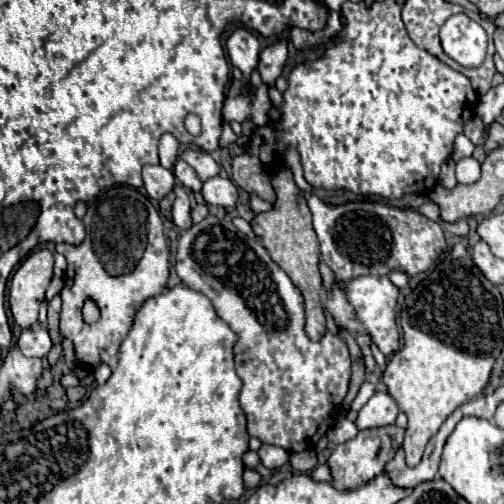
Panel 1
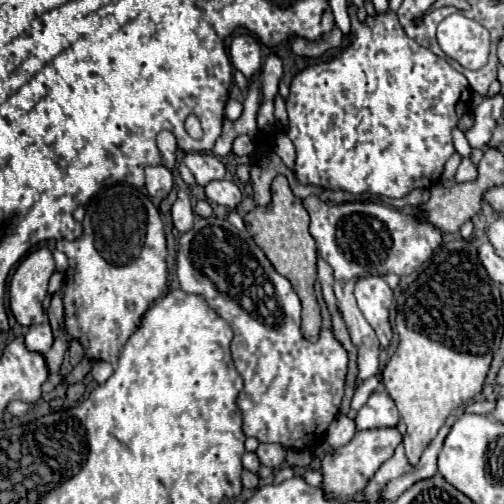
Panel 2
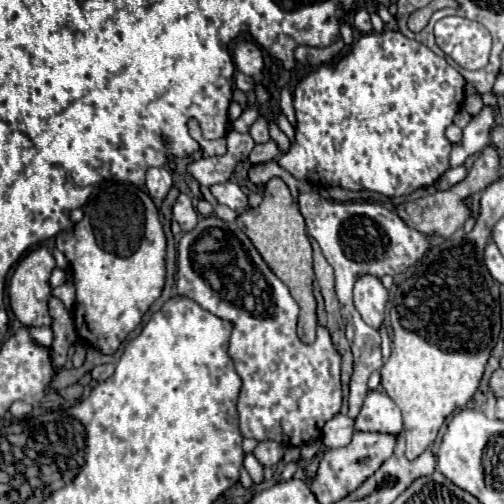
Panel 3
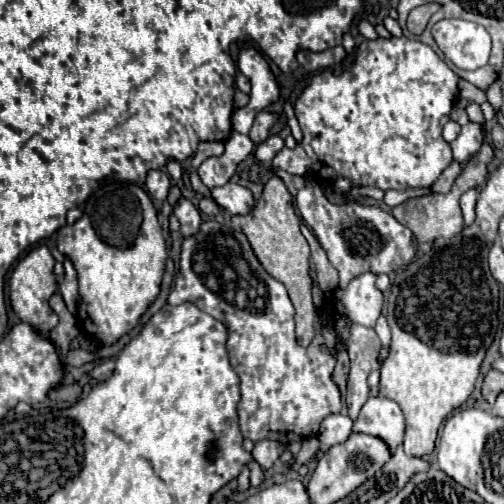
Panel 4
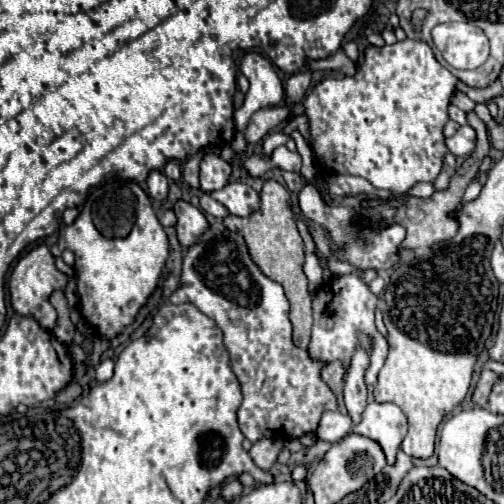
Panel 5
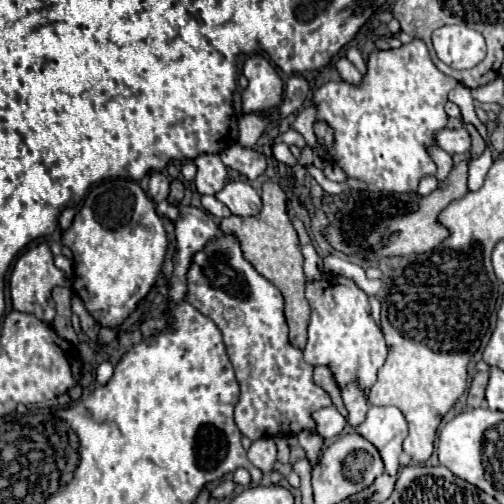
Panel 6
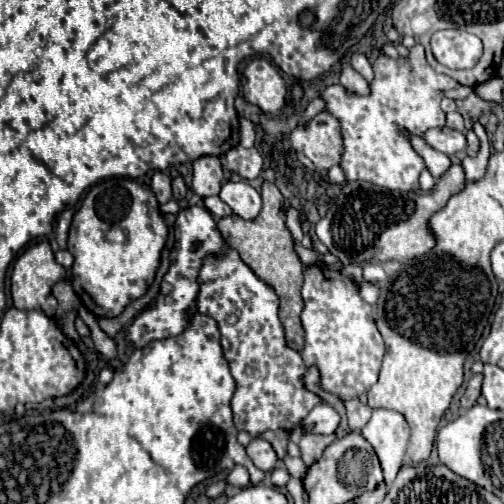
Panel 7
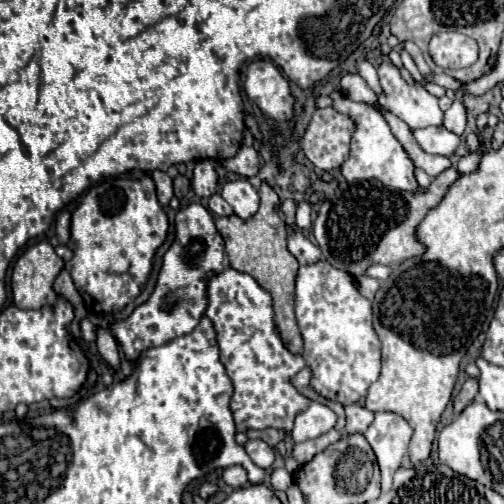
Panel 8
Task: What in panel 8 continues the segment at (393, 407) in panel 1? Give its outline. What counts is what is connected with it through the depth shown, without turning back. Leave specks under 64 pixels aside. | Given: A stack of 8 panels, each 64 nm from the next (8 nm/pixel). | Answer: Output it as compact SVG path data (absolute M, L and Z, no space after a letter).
M376 412L374 422L364 432L364 438L370 442L378 458L382 472L382 492L392 488L392 476L400 468L400 462L408 450L410 436L410 424L394 412Z

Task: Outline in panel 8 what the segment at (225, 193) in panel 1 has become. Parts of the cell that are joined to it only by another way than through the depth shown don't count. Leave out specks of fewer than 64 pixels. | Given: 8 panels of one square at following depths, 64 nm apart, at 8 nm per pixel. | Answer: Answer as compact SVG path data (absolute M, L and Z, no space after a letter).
M236 180L236 182L226 182L220 190L220 196L234 208L234 212L242 218L248 220L258 212L258 192L248 180Z

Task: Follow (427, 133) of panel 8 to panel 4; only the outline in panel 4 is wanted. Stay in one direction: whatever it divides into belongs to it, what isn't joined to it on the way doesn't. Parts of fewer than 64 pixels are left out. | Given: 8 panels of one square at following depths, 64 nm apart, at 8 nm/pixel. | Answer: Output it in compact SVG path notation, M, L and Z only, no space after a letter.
M476 122L462 126L462 132L458 134L458 138L450 142L456 162L466 162L472 154L480 150L482 144L484 144L484 130L482 130L482 124L476 124Z

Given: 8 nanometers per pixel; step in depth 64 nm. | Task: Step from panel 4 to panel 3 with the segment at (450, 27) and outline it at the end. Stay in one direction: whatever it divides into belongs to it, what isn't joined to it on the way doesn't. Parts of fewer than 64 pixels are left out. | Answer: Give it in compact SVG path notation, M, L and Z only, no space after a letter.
M446 16L434 26L436 44L446 56L466 70L480 70L489 62L492 48L490 32L474 20Z

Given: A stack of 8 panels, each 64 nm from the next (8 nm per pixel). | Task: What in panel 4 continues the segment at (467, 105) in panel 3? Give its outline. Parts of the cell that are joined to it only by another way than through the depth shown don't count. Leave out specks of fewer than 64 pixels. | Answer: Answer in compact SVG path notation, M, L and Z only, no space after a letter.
M471 102L469 104L469 106L466 108L466 112L467 112L468 118L471 122L480 123L483 125L482 130L484 130L484 133L485 133L485 131L486 131L485 119L482 114L480 105L476 104L474 102Z

